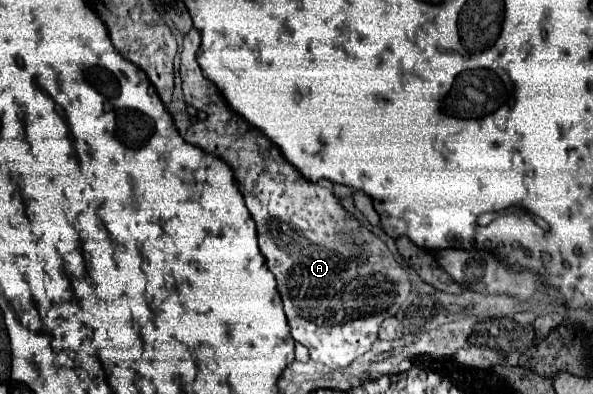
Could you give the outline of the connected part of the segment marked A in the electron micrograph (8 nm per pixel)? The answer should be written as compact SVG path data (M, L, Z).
M191 29L185 35L179 73L183 81L185 101L193 105L195 109L205 111L207 119L199 121L197 125L191 125L187 129L185 141L191 145L199 145L201 149L205 149L207 153L213 153L215 157L223 159L231 167L235 181L243 193L245 205L253 221L257 223L259 249L267 259L269 271L277 279L277 291L283 299L283 309L285 309L293 339L297 343L303 343L309 349L313 361L319 361L327 365L329 369L343 369L351 365L353 359L357 359L359 355L371 349L383 319L395 315L399 307L403 305L403 301L409 297L411 283L409 283L407 271L395 261L393 253L377 235L373 235L367 227L355 221L339 205L339 201L333 197L331 181L321 179L313 183L305 179L291 163L285 161L281 151L259 129L249 125L233 109L227 107L217 87L203 77L201 67L195 61L199 41L201 41L201 35L197 29Z

